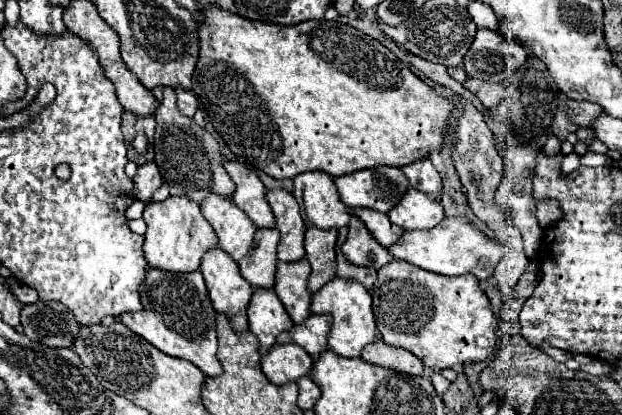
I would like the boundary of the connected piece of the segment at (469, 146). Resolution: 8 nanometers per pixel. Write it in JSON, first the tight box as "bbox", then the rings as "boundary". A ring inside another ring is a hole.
{"bbox":[453,97,529,297],"boundary":[[[457,97],[457,101],[463,103],[463,115],[459,119],[459,127],[455,133],[455,153],[453,153],[453,161],[455,161],[455,169],[461,177],[463,183],[463,191],[467,195],[467,203],[471,207],[471,211],[475,213],[477,219],[481,219],[497,237],[497,241],[503,245],[505,249],[505,257],[501,259],[501,263],[497,265],[493,279],[495,279],[495,287],[499,289],[501,297],[509,297],[513,293],[513,287],[517,285],[519,277],[523,275],[529,259],[523,253],[523,239],[521,233],[517,231],[517,227],[513,227],[513,223],[509,223],[509,213],[503,213],[497,207],[495,201],[495,191],[501,185],[503,179],[503,159],[499,157],[499,153],[493,147],[493,133],[489,131],[489,127],[485,125],[481,113],[473,107],[471,101]]]}

